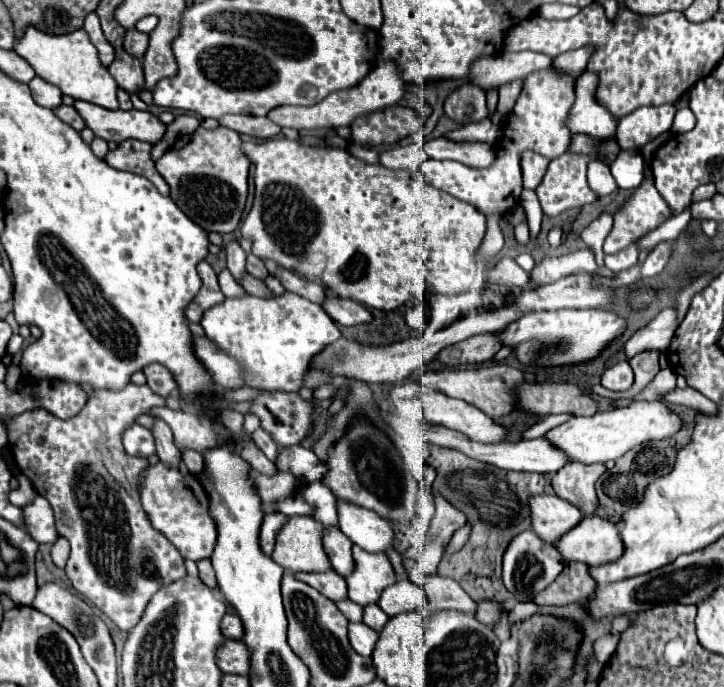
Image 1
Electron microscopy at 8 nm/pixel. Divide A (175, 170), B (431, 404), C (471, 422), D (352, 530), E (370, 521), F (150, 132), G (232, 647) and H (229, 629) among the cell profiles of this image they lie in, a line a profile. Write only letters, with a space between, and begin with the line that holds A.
A
B C
D E
F
G
H

